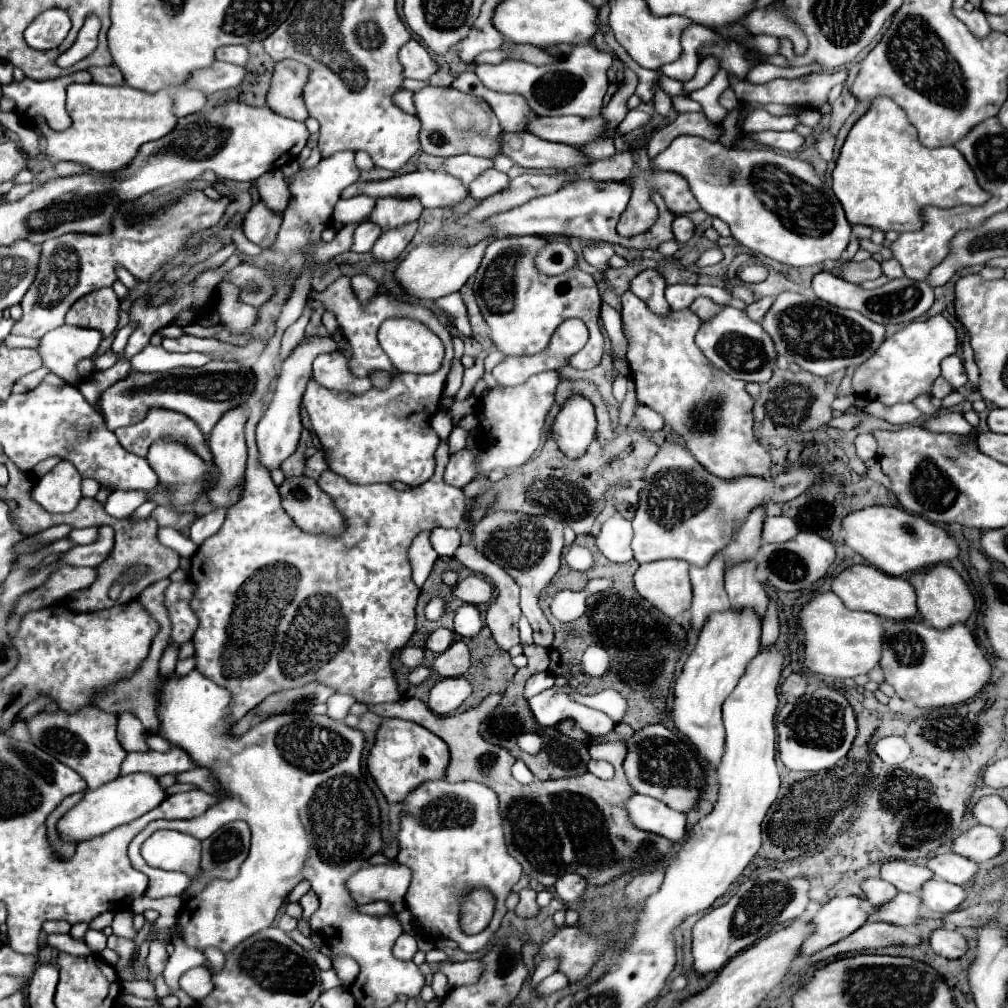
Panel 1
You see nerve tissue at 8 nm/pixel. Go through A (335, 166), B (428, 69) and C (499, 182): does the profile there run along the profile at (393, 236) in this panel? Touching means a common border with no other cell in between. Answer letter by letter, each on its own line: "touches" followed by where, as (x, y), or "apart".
A: apart
B: apart
C: apart

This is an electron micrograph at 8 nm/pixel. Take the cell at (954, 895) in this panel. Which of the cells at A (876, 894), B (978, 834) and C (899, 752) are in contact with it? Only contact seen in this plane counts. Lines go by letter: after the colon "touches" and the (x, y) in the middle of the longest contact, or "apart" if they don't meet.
A: apart
B: apart
C: apart

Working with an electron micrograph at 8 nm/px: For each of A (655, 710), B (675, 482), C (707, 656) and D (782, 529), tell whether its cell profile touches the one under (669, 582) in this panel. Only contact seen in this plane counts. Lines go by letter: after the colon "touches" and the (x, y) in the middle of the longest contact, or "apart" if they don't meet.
A: touches (652, 603)
B: touches (667, 558)
C: apart
D: apart

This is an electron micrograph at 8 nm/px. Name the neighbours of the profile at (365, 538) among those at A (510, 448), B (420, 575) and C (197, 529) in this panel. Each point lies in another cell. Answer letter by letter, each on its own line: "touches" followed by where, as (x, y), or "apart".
A: touches (444, 478)
B: touches (409, 559)
C: touches (218, 530)

